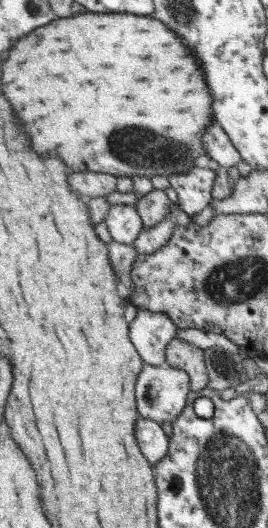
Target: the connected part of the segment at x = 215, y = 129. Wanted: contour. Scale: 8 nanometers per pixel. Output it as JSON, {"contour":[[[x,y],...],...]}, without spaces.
{"contour":[[[218,123],[210,125],[210,131],[202,136],[207,156],[215,160],[220,167],[235,167],[243,160],[226,130]]]}

